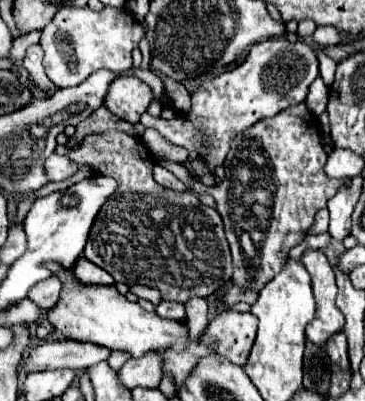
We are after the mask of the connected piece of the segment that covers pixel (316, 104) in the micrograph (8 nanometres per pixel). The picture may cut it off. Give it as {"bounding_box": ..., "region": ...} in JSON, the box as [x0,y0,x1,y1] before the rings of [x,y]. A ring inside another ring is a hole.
{"bounding_box":[305,76,327,114],"region":[[[317,76],[309,88],[309,94],[305,99],[305,104],[313,114],[323,114],[327,110],[327,88],[321,80],[321,76]]]}

